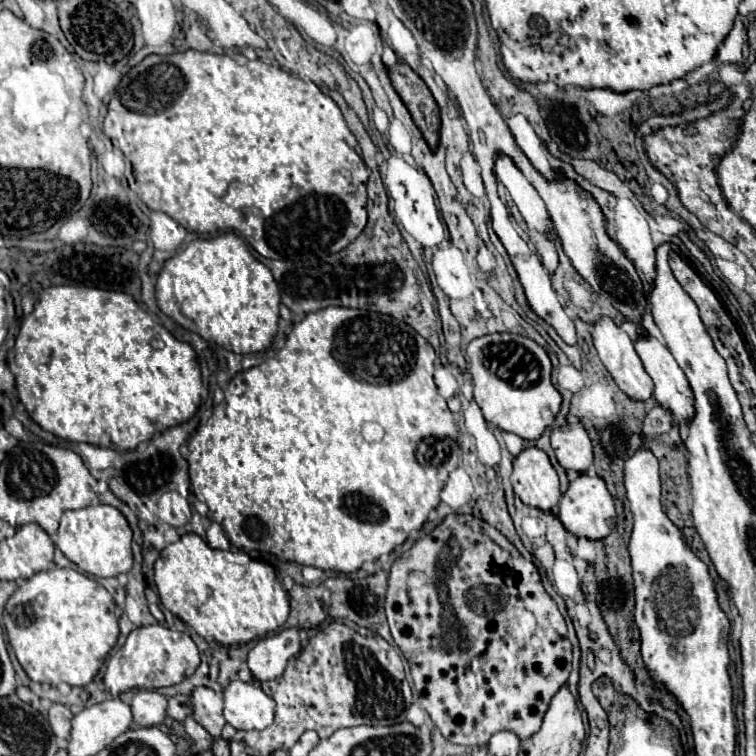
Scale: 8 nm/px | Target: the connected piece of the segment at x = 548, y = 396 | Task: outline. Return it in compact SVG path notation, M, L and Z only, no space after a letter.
M509 332L487 334L475 338L467 346L467 360L469 360L469 372L473 376L473 400L479 404L485 420L491 426L505 432L513 432L523 440L537 440L545 432L545 428L555 422L563 398L551 382L551 360L537 342L533 342L527 336L509 334Z

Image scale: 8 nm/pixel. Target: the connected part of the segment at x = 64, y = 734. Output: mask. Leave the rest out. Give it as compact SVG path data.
M53 704L49 708L49 714L47 714L47 720L55 732L57 738L63 738L67 740L69 738L69 728L71 728L71 710L65 706L65 704Z

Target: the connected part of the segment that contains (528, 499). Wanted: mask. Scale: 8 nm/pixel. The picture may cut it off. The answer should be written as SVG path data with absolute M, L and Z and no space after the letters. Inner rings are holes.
M527 448L513 460L511 484L515 496L531 508L551 512L559 504L561 490L557 472L549 456L539 448Z

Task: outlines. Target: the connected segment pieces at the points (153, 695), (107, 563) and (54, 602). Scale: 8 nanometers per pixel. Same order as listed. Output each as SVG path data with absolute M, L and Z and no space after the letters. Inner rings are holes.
M139 690L131 700L131 708L133 708L133 722L135 724L157 726L165 720L167 700L159 692Z
M97 504L65 512L61 518L59 532L55 536L55 546L83 572L93 574L97 578L107 578L131 570L133 566L131 540L133 532L129 528L127 518L109 504Z
M59 566L37 572L25 582L9 598L3 614L9 644L19 664L35 682L87 686L119 638L111 594L97 580Z

